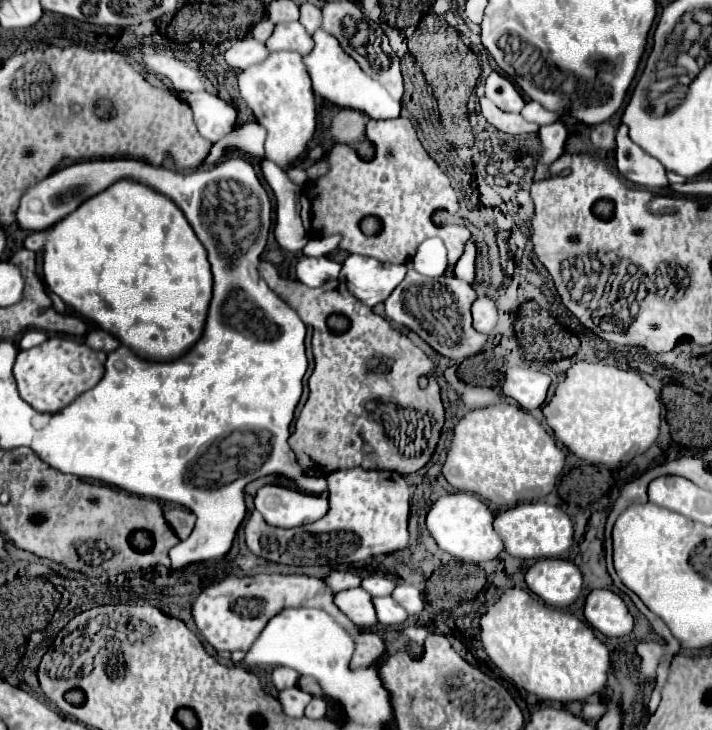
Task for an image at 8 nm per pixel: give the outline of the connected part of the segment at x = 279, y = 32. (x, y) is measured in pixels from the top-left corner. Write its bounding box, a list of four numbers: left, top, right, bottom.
[266,23,314,57]

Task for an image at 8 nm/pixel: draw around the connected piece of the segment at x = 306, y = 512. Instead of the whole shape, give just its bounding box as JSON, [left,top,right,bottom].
[254,485,328,529]

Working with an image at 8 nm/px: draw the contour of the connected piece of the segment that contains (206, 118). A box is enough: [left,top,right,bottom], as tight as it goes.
[188,91,236,141]

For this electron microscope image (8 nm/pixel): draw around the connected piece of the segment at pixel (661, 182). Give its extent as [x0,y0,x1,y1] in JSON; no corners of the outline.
[616,123,668,189]

